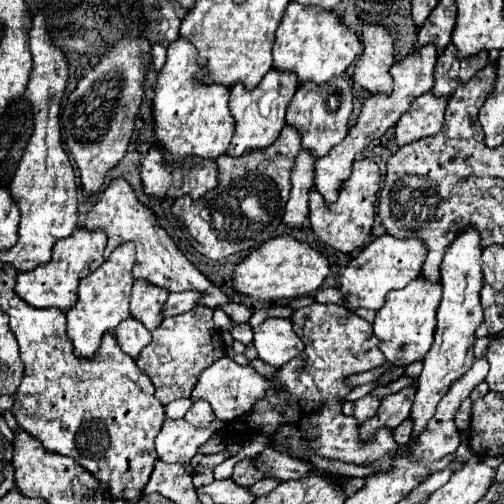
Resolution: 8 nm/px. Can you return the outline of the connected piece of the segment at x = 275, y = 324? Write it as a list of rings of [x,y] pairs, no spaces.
[[[266,319],[254,327],[254,347],[264,363],[282,367],[304,349],[304,343],[294,333],[290,319]]]

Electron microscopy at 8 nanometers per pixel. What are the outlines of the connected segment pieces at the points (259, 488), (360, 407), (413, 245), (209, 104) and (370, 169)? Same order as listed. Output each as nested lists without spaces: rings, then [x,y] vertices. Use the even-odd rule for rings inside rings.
[[[264,477],[264,479],[260,479],[258,483],[254,483],[254,485],[248,487],[248,489],[252,491],[252,495],[260,497],[260,495],[266,495],[268,491],[272,491],[276,485],[278,485],[278,481],[276,481],[274,477]]]
[[[366,395],[366,397],[358,399],[354,403],[354,417],[358,419],[358,423],[364,423],[366,419],[372,419],[378,413],[380,403],[382,403],[382,399],[378,399],[374,395]]]
[[[388,233],[372,239],[364,251],[360,251],[356,257],[350,259],[342,275],[340,291],[344,293],[346,307],[350,311],[358,307],[378,311],[384,305],[388,291],[406,287],[412,279],[416,279],[422,273],[420,269],[424,259],[426,259],[426,245],[420,239],[394,239]]]
[[[178,37],[168,47],[168,57],[164,69],[158,73],[156,95],[154,95],[154,121],[156,121],[156,145],[166,151],[168,159],[186,159],[186,157],[202,157],[202,159],[216,159],[230,147],[230,139],[234,137],[234,117],[230,115],[230,87],[220,83],[204,83],[198,79],[198,73],[206,71],[198,63],[198,51],[188,39]]]
[[[356,159],[352,165],[352,175],[342,183],[342,191],[338,191],[338,199],[334,203],[326,203],[318,191],[310,189],[310,213],[308,221],[312,231],[320,241],[334,247],[342,253],[352,253],[370,241],[370,229],[374,221],[374,203],[376,193],[380,189],[380,169],[372,159]]]

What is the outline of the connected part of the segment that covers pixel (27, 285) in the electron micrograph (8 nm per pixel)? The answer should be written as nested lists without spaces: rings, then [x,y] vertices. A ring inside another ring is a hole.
[[[80,227],[70,237],[60,239],[60,243],[54,245],[54,259],[50,259],[46,267],[18,273],[18,283],[14,291],[32,307],[60,307],[62,311],[66,311],[76,303],[78,281],[104,263],[104,247],[106,235],[102,235],[102,231],[90,231],[86,227]]]

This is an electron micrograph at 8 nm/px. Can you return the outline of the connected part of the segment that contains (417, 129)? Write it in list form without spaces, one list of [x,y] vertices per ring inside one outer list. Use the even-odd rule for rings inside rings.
[[[434,93],[420,95],[410,109],[396,123],[394,135],[398,145],[408,145],[416,139],[436,135],[444,125],[444,111],[450,97],[436,97]]]

